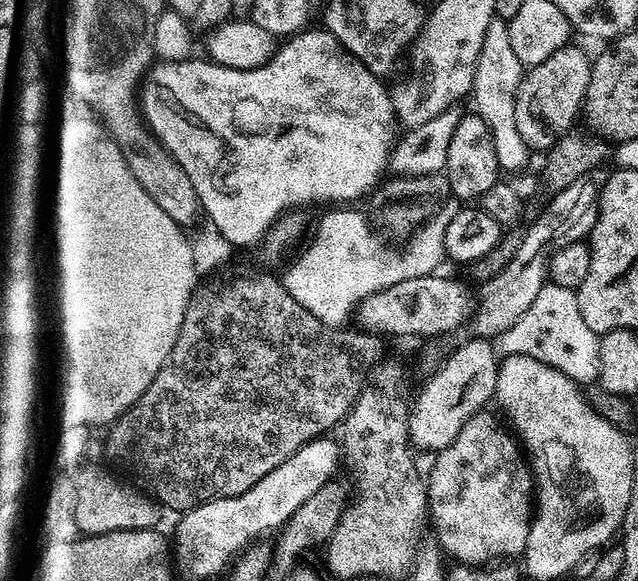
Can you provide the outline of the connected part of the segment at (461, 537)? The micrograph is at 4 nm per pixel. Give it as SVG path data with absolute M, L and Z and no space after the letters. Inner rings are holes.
M481 412L476 414L466 422L462 428L462 432L458 432L456 439L444 450L439 451L439 453L435 455L436 463L432 466L432 475L429 473L426 478L431 521L435 526L437 524L437 526L442 529L440 538L444 541L445 548L462 564L492 564L497 560L503 559L500 558L503 554L523 555L526 544L528 543L530 528L532 527L534 517L534 474L530 469L529 463L526 461L525 455L522 453L521 443L517 441L507 429L504 431L503 428L500 427L500 422L494 415L488 413L489 412Z

